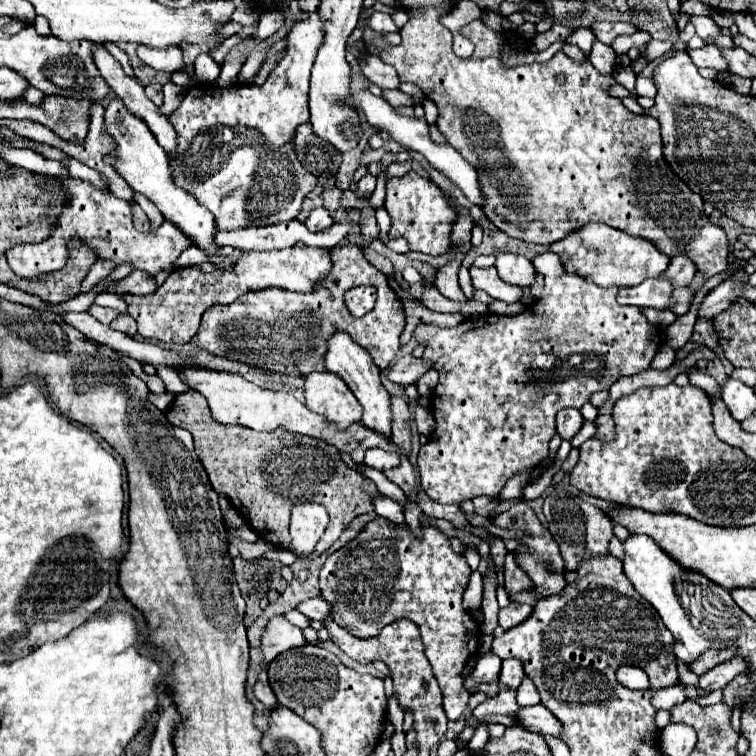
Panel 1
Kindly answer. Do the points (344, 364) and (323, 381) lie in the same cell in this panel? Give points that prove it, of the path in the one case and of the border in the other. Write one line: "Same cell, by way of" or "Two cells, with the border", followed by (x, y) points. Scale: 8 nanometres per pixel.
Two cells, with the border (327, 371), (340, 376), (351, 389), (355, 398), (361, 403), (364, 410), (361, 423)

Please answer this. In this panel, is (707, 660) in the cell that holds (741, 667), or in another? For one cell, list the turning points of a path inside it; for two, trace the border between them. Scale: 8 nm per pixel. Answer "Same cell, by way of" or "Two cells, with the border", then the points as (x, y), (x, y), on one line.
Two cells, with the border (700, 677), (705, 672), (711, 671), (715, 666), (731, 660), (735, 655)

